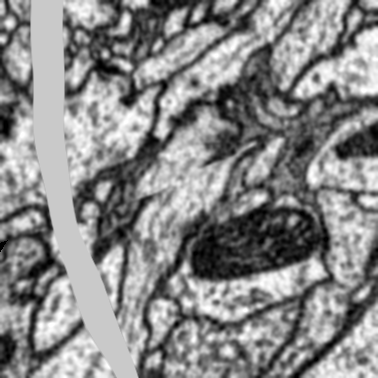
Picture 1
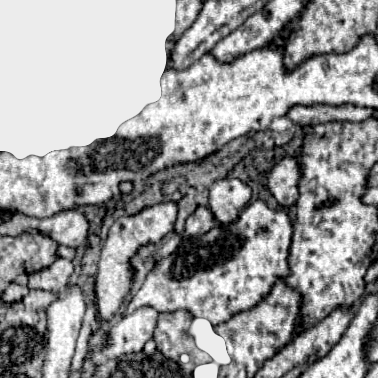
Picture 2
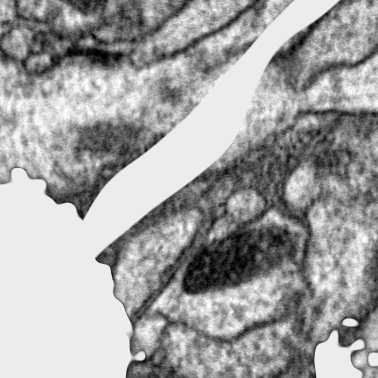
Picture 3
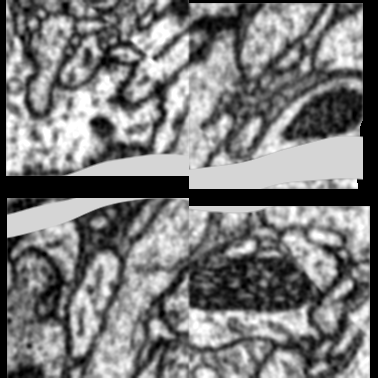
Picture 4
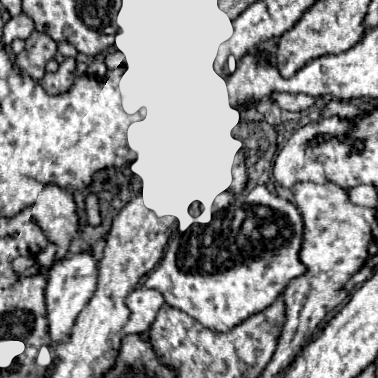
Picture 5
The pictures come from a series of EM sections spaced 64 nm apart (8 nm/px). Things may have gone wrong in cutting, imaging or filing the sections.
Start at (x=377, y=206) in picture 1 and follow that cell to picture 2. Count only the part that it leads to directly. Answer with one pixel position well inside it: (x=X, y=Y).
(x=376, y=196)

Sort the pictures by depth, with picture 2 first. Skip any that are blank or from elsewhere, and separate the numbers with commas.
2, 3, 5, 1, 4

